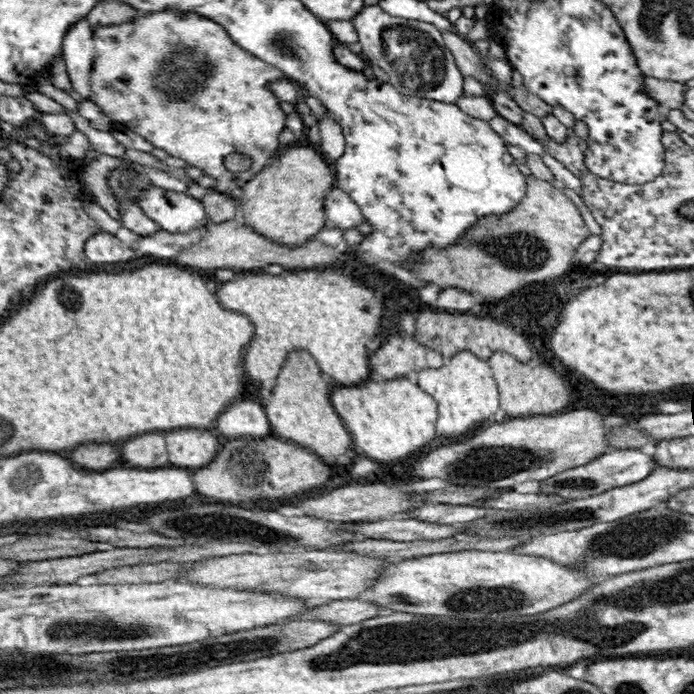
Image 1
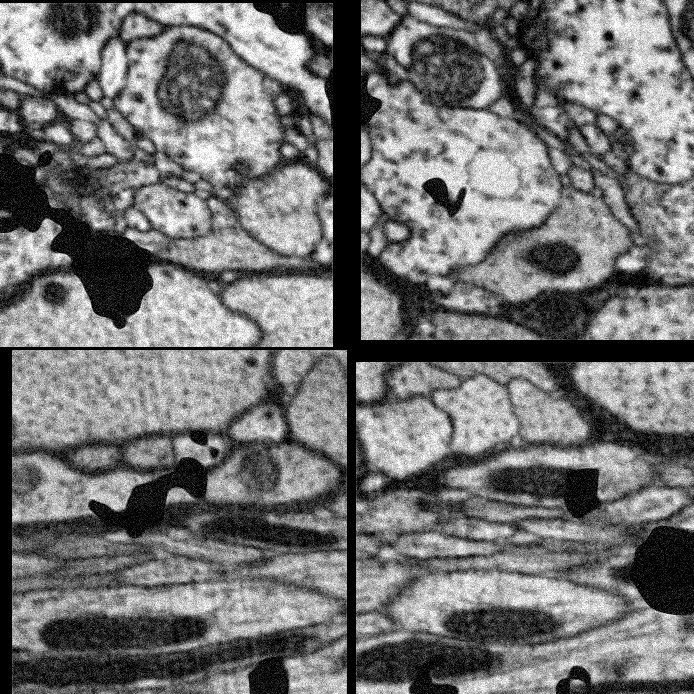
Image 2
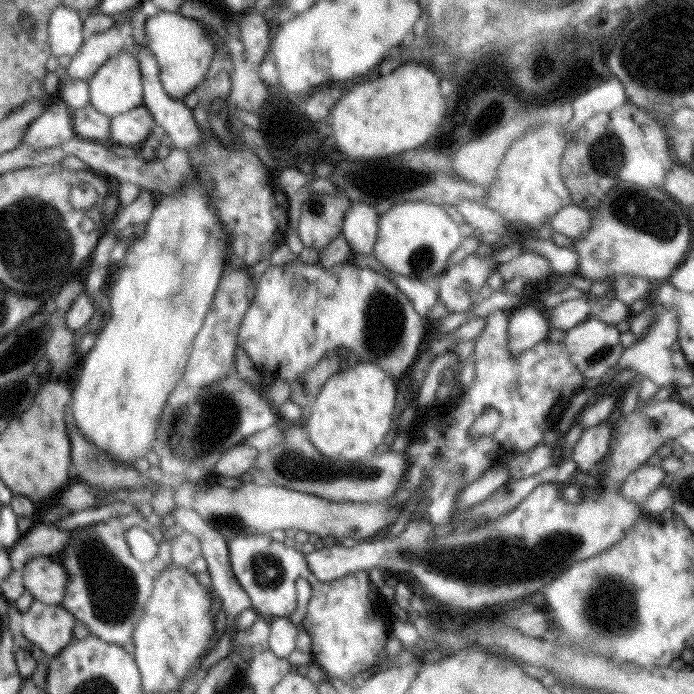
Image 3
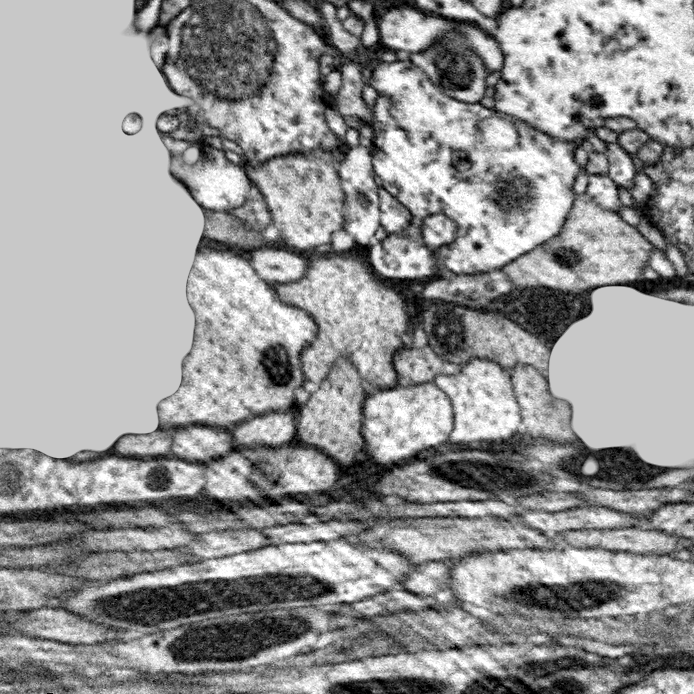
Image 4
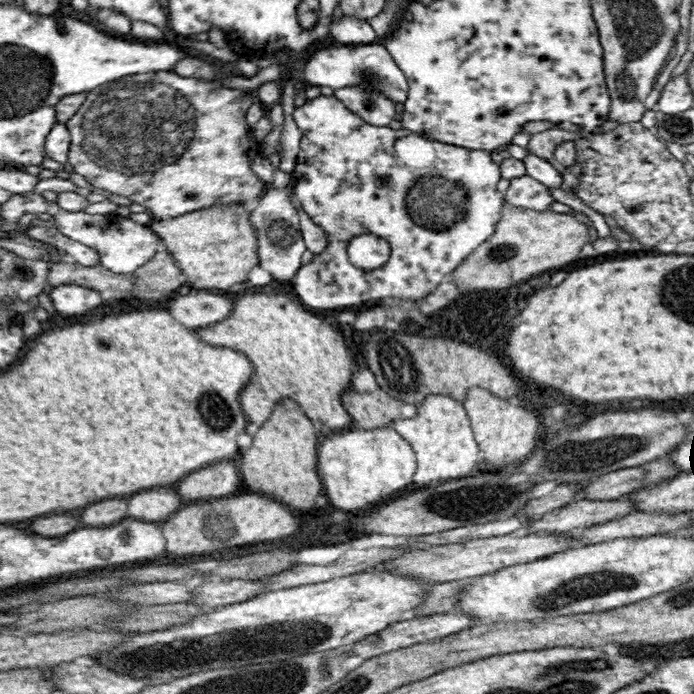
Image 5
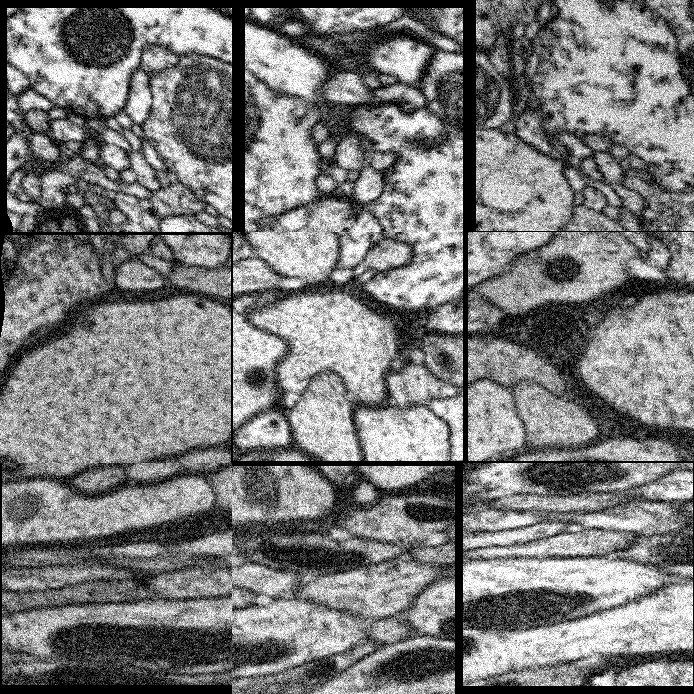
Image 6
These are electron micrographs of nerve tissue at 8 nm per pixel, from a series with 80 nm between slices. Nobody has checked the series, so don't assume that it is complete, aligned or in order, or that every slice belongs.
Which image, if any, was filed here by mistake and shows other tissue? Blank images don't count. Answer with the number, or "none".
3

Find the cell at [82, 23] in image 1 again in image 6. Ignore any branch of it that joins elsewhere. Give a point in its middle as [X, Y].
[139, 106]

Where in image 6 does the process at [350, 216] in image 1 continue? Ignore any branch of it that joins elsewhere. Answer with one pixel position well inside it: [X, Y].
[353, 232]

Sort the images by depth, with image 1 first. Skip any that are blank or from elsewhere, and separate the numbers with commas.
1, 2, 6, 4, 5

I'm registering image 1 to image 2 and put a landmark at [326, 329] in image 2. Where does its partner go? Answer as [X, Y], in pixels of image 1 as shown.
[326, 328]

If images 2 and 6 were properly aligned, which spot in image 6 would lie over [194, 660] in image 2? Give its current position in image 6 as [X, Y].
[220, 678]

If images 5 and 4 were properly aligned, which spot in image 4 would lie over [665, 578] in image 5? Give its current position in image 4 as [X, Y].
[689, 595]

